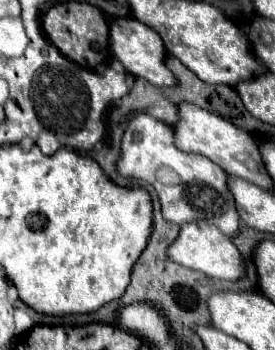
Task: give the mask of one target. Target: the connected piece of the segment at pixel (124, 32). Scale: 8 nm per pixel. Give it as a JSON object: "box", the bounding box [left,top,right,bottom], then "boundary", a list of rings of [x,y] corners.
{"box":[109,18,177,86],"boundary":[[[115,18],[111,22],[109,46],[111,46],[113,56],[117,60],[121,60],[121,64],[125,66],[125,70],[129,74],[145,78],[147,82],[151,82],[155,86],[173,86],[177,82],[175,76],[165,66],[165,46],[163,46],[159,34],[155,30],[151,30],[149,26],[145,28],[145,24],[137,22],[135,18]]]}

